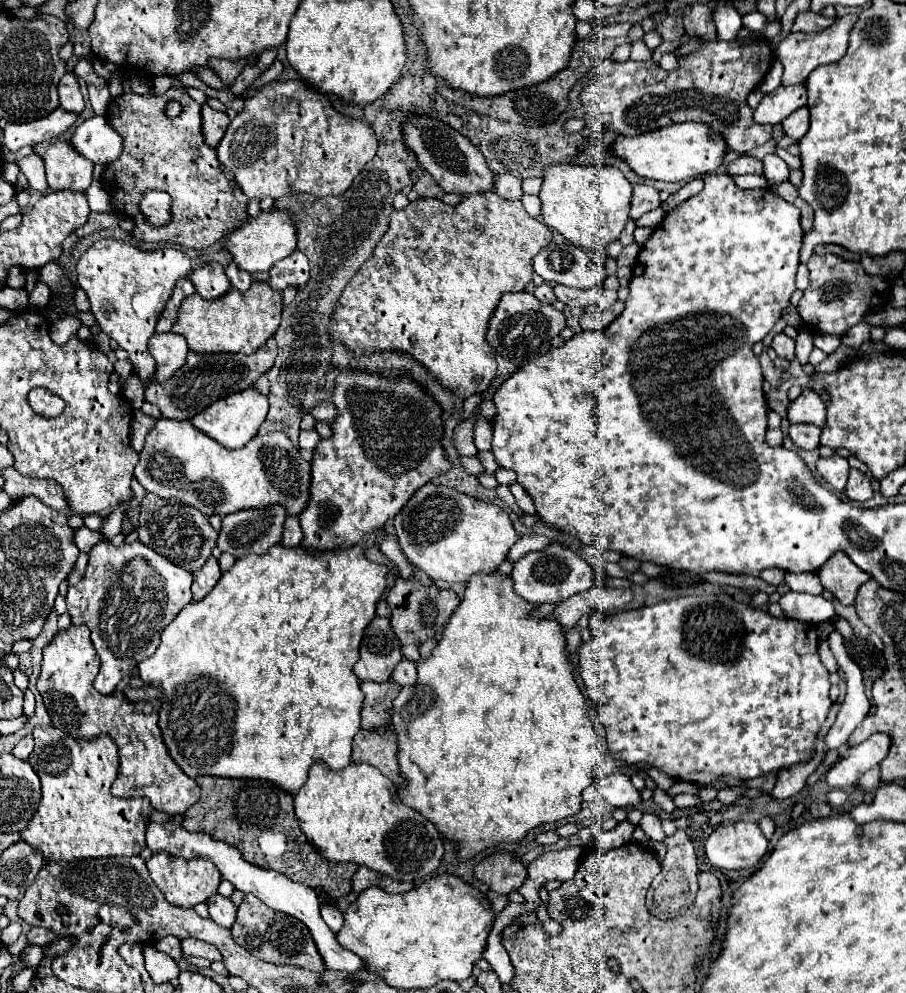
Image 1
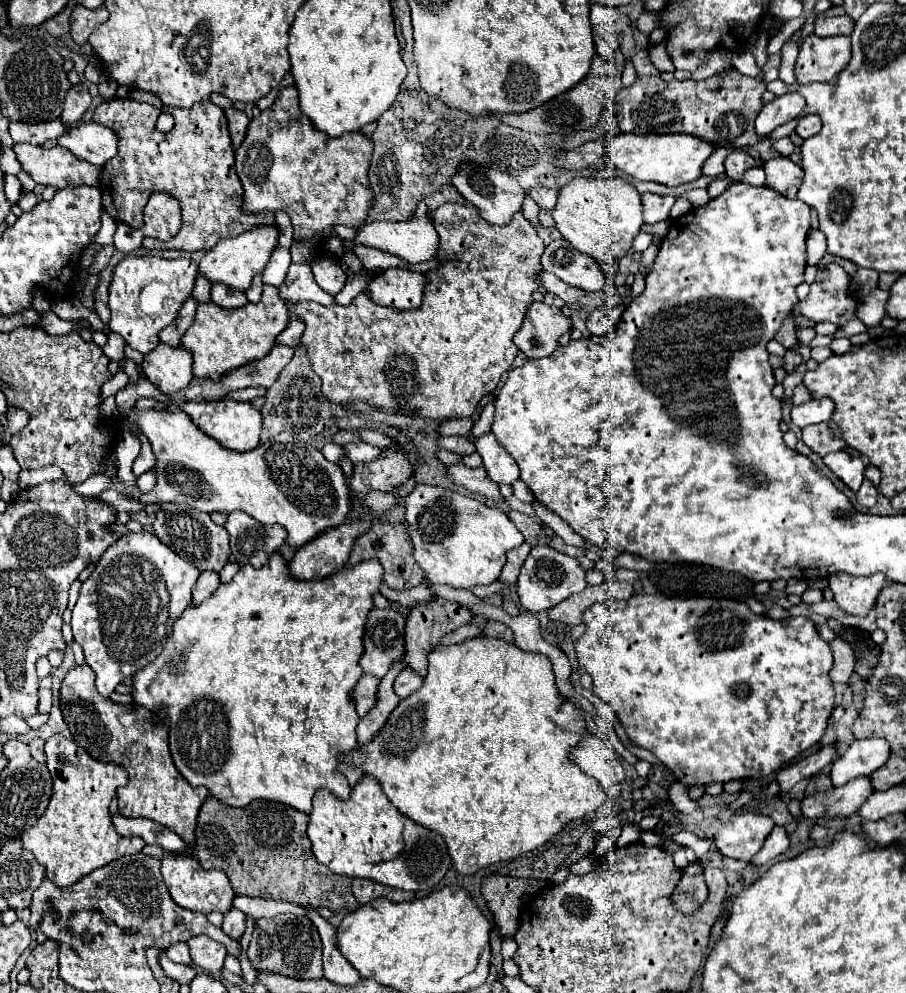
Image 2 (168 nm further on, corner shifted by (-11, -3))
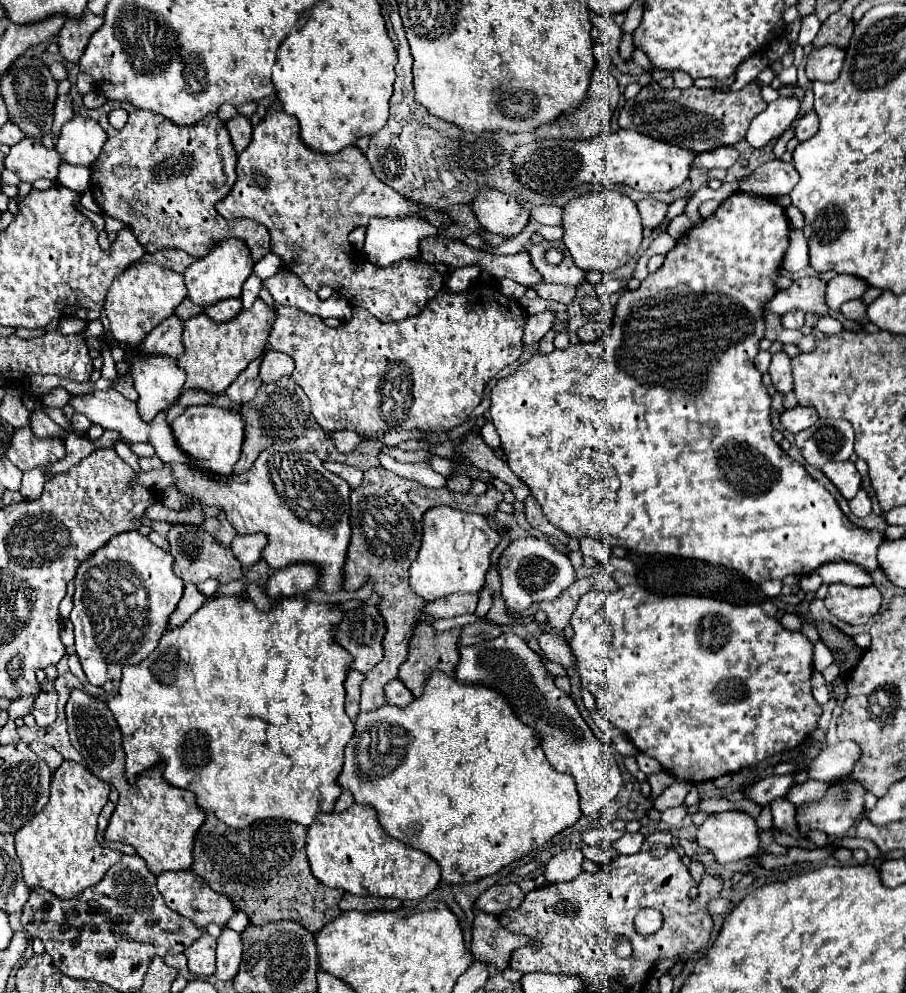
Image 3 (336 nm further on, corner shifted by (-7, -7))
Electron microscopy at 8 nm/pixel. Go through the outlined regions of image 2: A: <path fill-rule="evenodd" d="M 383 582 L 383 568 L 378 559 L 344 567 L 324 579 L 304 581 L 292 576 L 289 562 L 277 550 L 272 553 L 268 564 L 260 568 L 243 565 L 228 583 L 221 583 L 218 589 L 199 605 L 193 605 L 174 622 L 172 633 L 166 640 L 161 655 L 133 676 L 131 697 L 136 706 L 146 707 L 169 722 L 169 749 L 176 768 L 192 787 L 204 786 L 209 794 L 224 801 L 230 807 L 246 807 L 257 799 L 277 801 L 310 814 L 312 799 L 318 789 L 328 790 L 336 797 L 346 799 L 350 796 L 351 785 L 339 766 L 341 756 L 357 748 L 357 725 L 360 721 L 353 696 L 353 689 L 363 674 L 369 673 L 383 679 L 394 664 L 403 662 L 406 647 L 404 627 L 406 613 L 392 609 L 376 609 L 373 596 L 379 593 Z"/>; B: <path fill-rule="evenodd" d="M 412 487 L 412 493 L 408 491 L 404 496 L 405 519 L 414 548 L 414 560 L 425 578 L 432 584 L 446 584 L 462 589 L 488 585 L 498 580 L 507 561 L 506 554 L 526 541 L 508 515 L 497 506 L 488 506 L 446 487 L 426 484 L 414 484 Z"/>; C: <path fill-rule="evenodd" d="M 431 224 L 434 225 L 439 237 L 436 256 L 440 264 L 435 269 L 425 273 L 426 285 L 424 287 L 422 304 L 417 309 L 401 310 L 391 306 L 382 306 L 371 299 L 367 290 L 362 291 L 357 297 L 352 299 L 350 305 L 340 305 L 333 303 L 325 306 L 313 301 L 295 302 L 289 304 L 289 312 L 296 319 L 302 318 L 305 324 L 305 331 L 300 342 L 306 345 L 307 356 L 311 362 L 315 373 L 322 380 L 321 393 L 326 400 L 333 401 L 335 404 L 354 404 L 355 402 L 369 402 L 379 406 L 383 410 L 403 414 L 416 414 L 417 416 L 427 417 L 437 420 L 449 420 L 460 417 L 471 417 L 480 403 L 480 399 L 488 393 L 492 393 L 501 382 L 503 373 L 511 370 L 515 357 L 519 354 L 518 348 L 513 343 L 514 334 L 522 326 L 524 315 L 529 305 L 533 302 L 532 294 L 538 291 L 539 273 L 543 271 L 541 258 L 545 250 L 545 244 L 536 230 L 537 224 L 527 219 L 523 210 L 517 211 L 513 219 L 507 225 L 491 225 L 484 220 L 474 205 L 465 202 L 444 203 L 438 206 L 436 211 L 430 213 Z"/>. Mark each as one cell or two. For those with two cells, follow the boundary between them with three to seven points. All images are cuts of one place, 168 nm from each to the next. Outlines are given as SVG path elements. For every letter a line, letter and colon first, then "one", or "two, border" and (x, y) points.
A: two, border (374, 608), (366, 616), (362, 634), (362, 654), (358, 663), (363, 673)
B: one
C: one

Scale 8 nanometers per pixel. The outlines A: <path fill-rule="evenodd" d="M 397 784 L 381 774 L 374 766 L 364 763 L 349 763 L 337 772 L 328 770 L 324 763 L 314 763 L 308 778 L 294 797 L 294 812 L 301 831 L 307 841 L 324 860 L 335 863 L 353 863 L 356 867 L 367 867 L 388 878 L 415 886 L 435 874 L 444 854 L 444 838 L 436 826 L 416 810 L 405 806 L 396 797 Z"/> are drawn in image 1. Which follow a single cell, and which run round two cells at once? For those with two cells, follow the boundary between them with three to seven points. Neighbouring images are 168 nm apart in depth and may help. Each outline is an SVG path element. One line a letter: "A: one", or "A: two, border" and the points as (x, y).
A: one

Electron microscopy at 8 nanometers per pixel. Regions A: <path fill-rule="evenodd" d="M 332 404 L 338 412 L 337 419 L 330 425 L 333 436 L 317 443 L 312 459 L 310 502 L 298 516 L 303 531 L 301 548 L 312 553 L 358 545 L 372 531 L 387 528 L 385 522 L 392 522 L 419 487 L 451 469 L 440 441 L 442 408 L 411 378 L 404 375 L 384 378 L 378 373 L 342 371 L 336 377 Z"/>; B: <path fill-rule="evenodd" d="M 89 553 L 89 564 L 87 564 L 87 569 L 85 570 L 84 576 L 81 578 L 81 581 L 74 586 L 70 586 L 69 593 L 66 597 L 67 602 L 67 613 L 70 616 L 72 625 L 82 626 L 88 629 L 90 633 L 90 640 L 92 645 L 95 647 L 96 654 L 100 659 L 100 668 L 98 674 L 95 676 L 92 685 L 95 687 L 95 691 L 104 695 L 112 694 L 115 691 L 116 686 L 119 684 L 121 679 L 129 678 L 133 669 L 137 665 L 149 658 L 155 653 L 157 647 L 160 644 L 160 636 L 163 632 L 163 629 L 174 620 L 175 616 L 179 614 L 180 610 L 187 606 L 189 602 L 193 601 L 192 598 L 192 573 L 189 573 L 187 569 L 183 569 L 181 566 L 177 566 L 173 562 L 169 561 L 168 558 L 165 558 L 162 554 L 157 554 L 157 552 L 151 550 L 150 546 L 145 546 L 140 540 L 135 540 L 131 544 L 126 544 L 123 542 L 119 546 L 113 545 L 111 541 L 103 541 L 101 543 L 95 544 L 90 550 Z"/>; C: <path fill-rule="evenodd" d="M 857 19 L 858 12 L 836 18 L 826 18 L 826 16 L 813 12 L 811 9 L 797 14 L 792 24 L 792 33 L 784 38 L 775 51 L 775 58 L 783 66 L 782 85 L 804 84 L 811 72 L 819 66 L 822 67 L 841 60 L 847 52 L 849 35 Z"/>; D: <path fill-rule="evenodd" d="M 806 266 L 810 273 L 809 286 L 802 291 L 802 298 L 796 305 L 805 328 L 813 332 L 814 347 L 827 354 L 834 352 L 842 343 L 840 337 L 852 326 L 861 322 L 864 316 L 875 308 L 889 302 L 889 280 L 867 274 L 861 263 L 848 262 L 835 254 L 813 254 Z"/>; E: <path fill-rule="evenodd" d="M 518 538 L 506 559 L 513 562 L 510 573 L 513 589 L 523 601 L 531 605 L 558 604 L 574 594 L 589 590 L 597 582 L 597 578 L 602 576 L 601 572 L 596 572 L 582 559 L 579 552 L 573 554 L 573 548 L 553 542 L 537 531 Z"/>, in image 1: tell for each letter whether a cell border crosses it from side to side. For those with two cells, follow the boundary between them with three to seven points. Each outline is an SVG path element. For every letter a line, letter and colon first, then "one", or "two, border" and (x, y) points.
A: one
B: one
C: two, border (836, 18), (832, 24), (824, 29), (792, 33)
D: two, border (813, 333), (834, 333), (840, 336)
E: two, border (553, 542), (543, 548), (525, 552), (513, 563)

